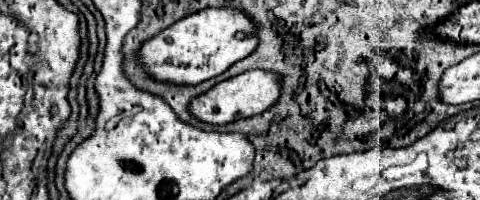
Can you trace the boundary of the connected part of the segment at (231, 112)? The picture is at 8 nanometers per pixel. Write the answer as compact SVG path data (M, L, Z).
M252 70L252 72L238 74L234 78L228 78L224 82L218 82L208 92L192 98L192 102L188 104L188 110L194 118L220 126L220 124L228 124L228 122L234 122L234 120L240 120L240 118L256 116L256 114L268 110L278 98L280 98L278 76L272 76L272 72Z

